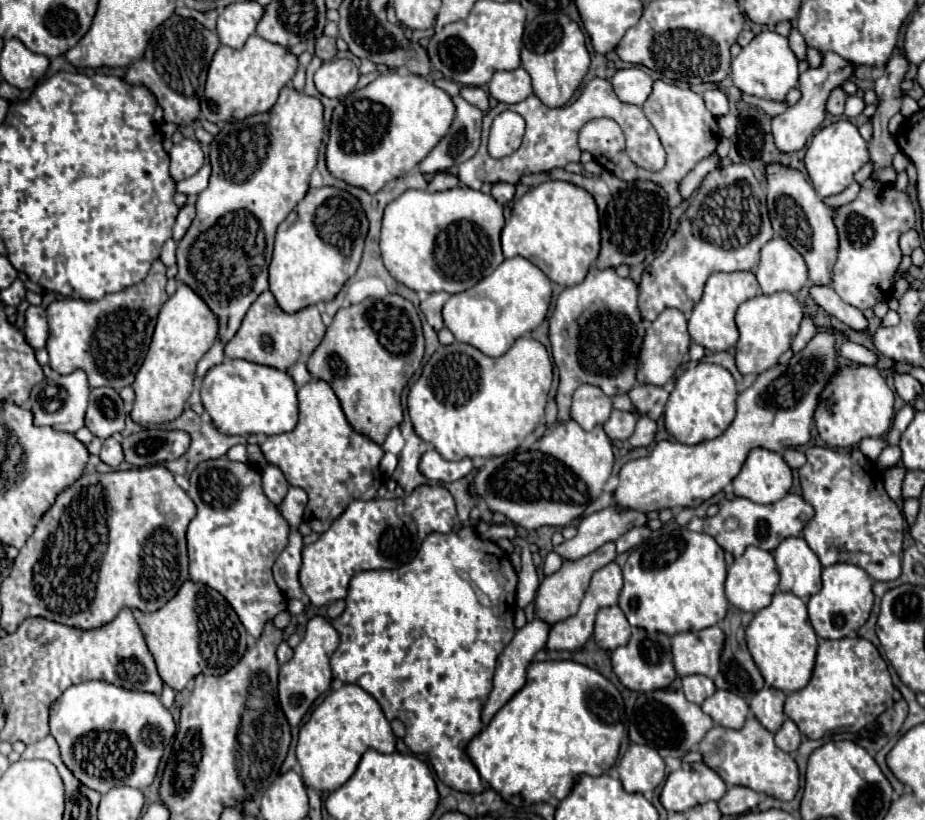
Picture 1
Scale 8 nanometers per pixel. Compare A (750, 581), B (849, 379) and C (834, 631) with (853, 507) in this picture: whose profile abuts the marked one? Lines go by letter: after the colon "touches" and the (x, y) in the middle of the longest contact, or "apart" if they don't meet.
A: apart
B: touches (841, 449)
C: touches (852, 564)

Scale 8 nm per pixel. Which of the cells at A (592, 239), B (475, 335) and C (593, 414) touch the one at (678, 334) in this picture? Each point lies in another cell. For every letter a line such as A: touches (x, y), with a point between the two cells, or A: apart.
A: apart
B: apart
C: apart

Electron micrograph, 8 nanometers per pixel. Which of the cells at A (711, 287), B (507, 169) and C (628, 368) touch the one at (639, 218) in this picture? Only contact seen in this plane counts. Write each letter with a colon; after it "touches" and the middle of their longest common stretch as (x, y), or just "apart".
A: apart
B: touches (540, 172)
C: touches (604, 268)

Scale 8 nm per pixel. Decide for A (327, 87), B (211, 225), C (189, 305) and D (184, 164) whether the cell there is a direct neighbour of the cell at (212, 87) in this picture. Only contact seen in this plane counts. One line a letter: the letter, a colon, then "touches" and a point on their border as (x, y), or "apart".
A: apart
B: touches (258, 113)
C: apart
D: apart

